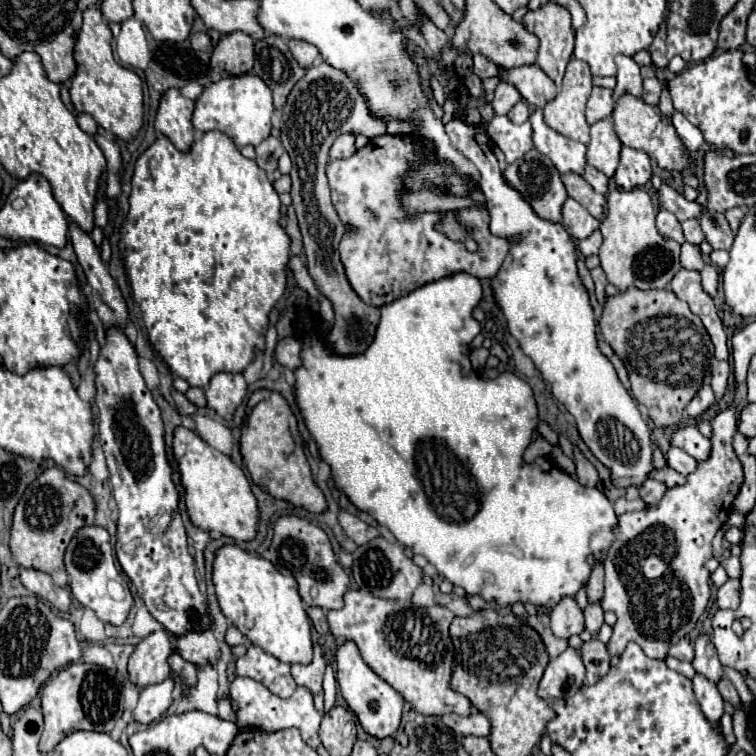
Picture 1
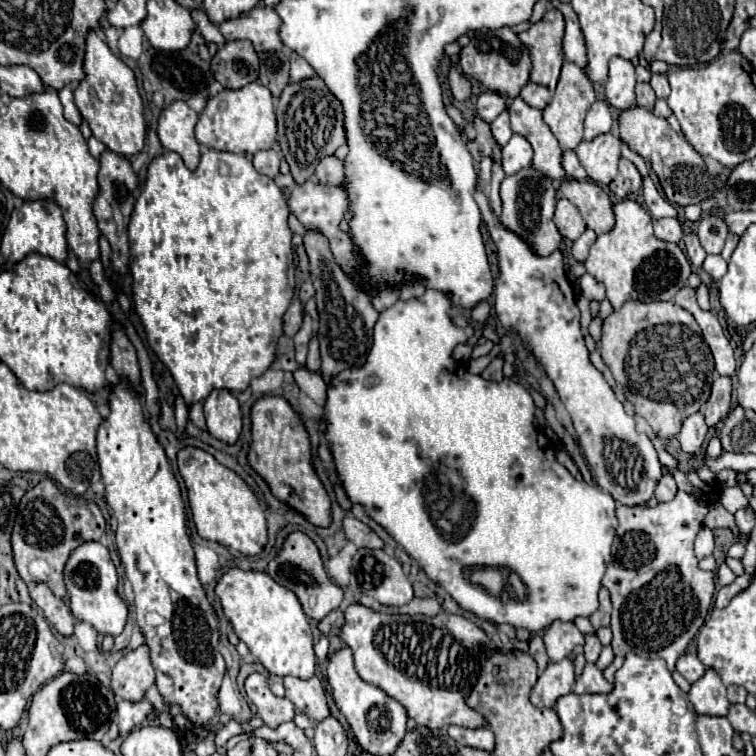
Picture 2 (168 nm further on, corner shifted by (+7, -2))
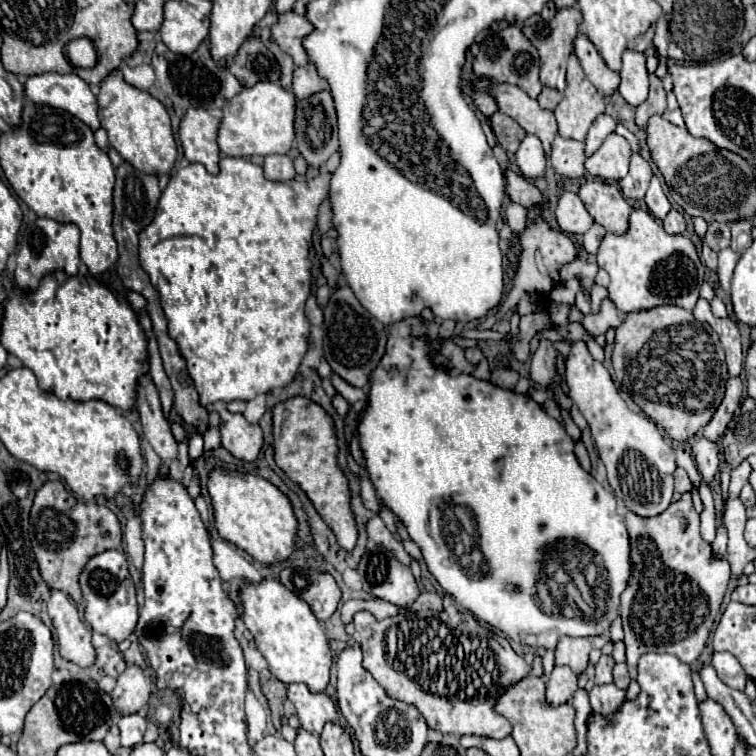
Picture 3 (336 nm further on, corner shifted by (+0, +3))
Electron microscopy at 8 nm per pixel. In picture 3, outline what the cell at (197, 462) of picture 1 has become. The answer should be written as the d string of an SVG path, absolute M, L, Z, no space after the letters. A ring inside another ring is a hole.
M217 467L209 471L207 477L207 489L209 489L209 497L211 497L211 505L213 505L213 517L215 517L215 527L217 533L235 543L239 549L247 551L253 559L257 559L259 563L281 563L285 561L293 547L295 547L295 533L297 533L297 519L293 517L293 509L289 499L267 479L259 477L259 475L231 475L225 469Z

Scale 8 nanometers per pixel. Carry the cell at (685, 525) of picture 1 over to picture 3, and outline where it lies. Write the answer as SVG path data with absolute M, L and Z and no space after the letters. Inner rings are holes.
M683 493L681 499L659 513L659 517L639 517L637 513L627 511L625 523L631 541L631 581L627 581L627 589L621 593L621 613L627 667L635 679L637 659L643 653L673 653L683 663L693 663L701 655L721 607L721 559L713 557L711 545L703 541L699 533L699 513L693 509L691 493Z

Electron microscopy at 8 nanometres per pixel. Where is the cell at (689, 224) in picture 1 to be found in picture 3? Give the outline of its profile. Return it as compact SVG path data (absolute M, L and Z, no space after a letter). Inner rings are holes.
M703 243L699 257L701 257L703 265L707 265L709 269L713 269L713 271L715 271L715 267L717 267L717 253L715 253L713 249L709 249L709 245L707 245L707 243Z

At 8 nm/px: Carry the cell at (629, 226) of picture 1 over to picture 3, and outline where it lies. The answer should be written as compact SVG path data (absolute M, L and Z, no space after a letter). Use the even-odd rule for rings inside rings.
M645 209L631 211L627 233L607 233L603 237L597 251L597 265L609 273L609 297L623 313L657 305L679 305L691 311L705 277L705 267L699 261L693 241L685 235L665 233L661 223Z

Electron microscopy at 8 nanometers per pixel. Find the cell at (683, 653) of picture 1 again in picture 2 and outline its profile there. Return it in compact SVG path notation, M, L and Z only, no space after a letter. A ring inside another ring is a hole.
M684 654L684 658L680 658L680 662L676 664L676 670L690 682L694 684L696 680L700 680L706 672L706 666L692 654Z

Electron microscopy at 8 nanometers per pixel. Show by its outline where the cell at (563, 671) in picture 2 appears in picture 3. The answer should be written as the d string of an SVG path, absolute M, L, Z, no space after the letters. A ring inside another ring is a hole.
M567 665L555 667L547 681L547 703L555 707L563 705L571 701L575 689L577 689L577 677L573 669L567 669Z

